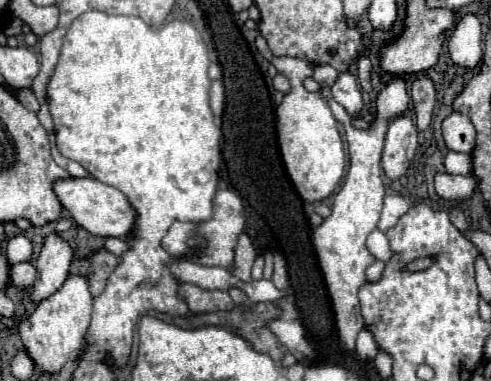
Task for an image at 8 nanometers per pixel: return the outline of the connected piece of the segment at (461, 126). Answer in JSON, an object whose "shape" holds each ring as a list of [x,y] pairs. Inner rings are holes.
{"shape":[[[451,112],[443,120],[441,130],[443,130],[443,140],[449,150],[471,154],[471,150],[475,148],[475,126],[465,114]]]}

